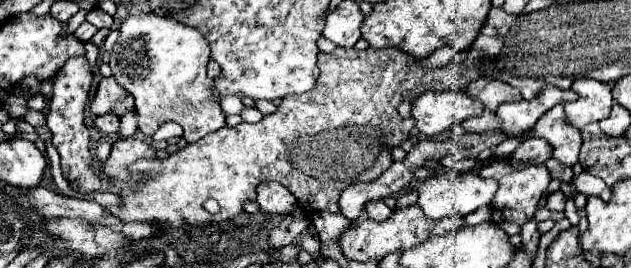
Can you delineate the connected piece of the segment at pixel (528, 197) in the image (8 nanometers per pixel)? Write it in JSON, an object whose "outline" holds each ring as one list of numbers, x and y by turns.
{"outline":[[499,158,499,160,491,160,487,162,481,170,479,170,481,178,493,178,499,182,499,190,491,202,493,210,499,210,503,214,505,222,517,222,523,224,527,220,531,220,539,208,539,200,543,196,543,192,547,190,549,182,551,182,551,174,545,168,545,164,539,166,527,166,525,170,513,170,507,162,507,158]]}

